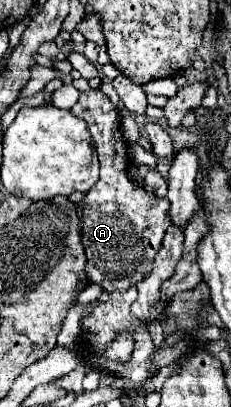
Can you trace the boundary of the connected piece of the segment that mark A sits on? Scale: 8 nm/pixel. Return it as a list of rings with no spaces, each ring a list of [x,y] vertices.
[[[100,87],[80,93],[80,99],[70,111],[88,123],[100,159],[100,179],[78,205],[78,215],[82,219],[82,245],[86,253],[84,271],[88,283],[100,285],[104,291],[126,291],[150,275],[154,257],[170,225],[166,219],[170,205],[166,199],[160,199],[130,181],[130,157],[128,145],[120,131],[120,117]]]

